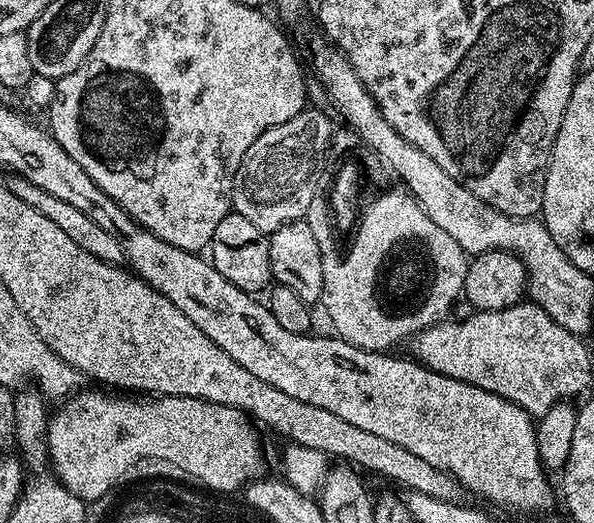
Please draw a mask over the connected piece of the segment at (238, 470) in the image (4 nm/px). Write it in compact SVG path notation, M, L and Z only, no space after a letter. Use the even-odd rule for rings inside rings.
M81 390L67 397L57 407L61 408L57 412L53 411L48 418L48 458L51 471L66 486L66 490L70 490L70 494L74 494L79 500L87 502L113 491L112 483L127 468L132 468L143 460L165 460L166 463L181 468L186 475L193 476L198 483L213 488L208 490L216 494L239 493L244 485L265 475L264 448L256 433L257 425L247 412L189 396L133 398L128 394L100 391L104 392Z

